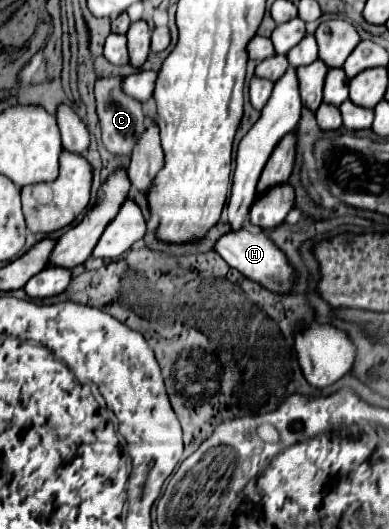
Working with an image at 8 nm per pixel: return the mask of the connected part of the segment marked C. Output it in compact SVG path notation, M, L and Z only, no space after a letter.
M109 75L109 77L99 77L95 81L95 99L97 99L97 115L101 121L103 145L113 155L131 155L135 139L147 127L141 103L123 91L123 79L125 79L123 75Z

